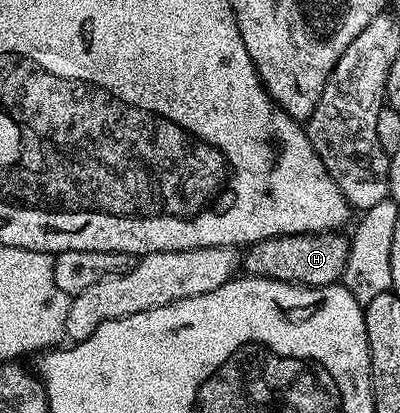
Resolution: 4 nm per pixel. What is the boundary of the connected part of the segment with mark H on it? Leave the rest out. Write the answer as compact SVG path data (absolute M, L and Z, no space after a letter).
M343 232L286 234L280 238L266 238L260 242L251 243L242 251L241 266L253 278L276 278L282 282L298 282L301 286L333 286L343 277L345 264L349 260L350 247L348 235Z

